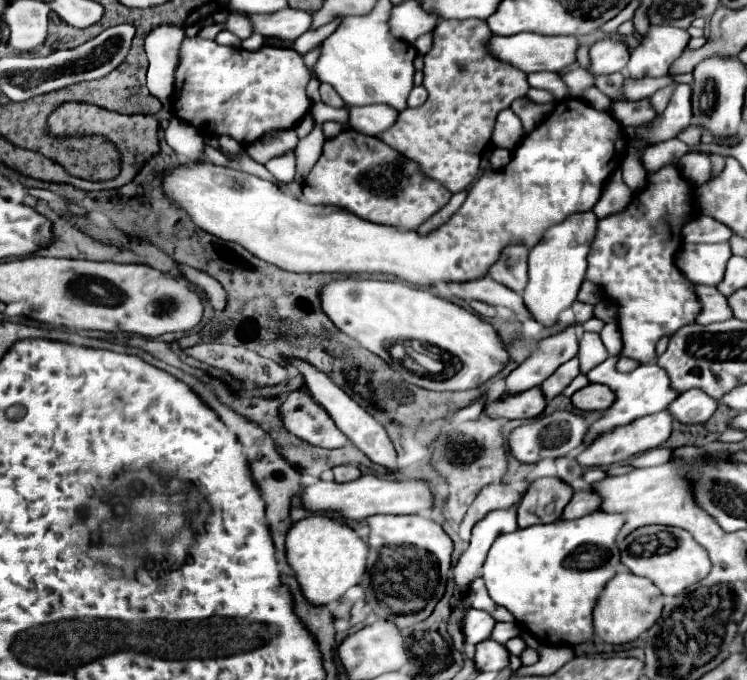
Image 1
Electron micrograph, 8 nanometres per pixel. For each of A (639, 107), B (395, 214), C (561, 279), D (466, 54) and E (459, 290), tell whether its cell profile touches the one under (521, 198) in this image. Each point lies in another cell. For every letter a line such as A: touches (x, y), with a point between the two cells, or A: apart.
A: touches (617, 120)
B: touches (357, 215)
C: touches (557, 223)
D: touches (474, 181)
E: touches (467, 280)

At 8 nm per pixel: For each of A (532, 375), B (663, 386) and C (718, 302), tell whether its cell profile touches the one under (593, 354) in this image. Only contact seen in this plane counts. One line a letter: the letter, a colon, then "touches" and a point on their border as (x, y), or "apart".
A: touches (578, 343)
B: touches (597, 364)
C: apart

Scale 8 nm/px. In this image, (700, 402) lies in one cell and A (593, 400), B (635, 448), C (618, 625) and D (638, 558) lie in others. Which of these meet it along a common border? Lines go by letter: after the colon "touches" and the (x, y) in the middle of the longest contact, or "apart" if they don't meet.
A: apart
B: touches (671, 413)
C: apart
D: apart

